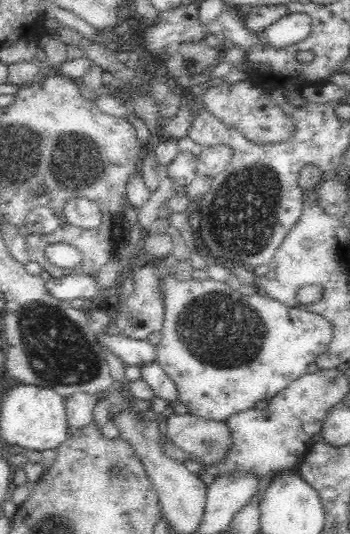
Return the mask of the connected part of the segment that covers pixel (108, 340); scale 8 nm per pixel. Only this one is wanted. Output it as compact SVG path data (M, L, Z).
M104 331L96 334L96 340L123 365L142 366L156 359L156 346L150 344L148 340L132 339L122 334L109 334Z

